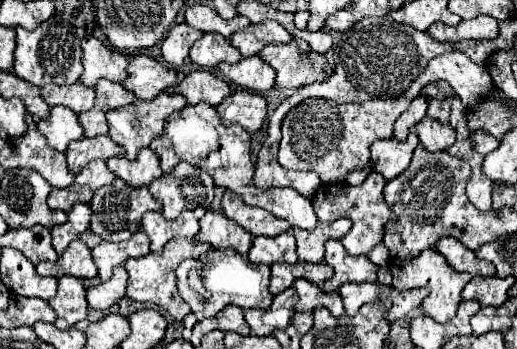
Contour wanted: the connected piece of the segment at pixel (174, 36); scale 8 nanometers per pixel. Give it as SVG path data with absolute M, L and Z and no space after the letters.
M186 23L174 25L168 31L168 37L162 43L162 57L164 57L164 61L174 65L174 67L180 67L184 63L184 59L188 57L188 51L190 51L192 43L198 41L202 35L204 35L202 31L186 25Z

